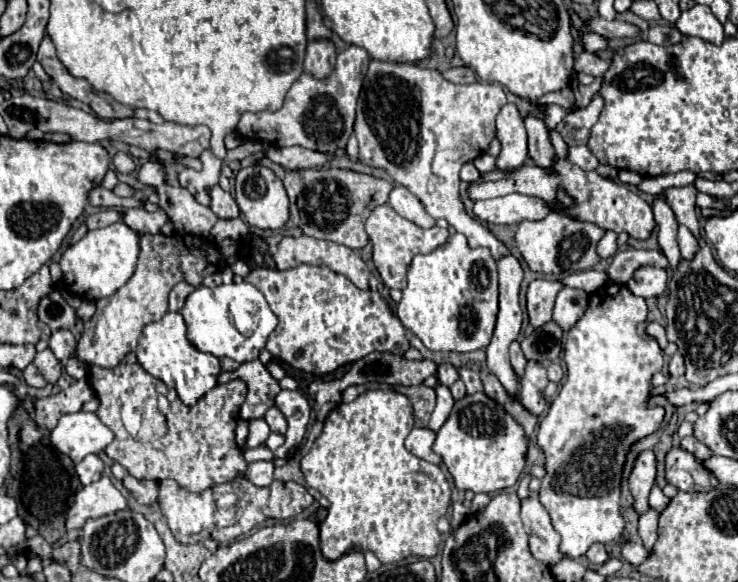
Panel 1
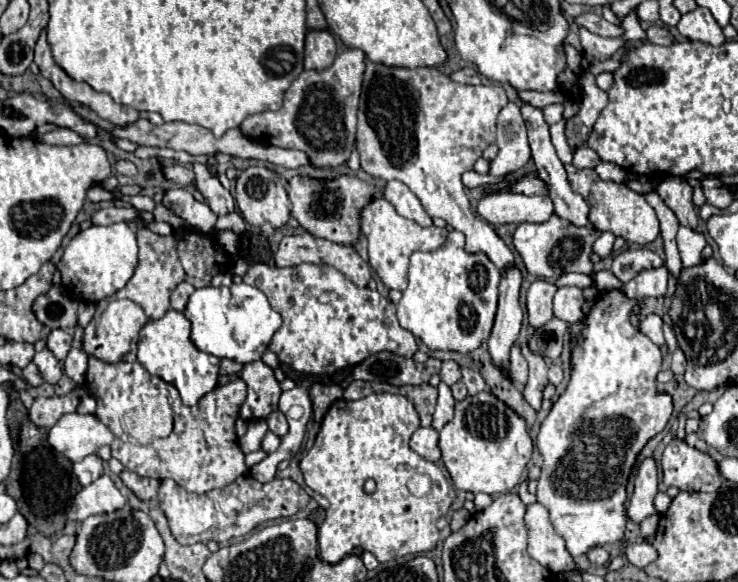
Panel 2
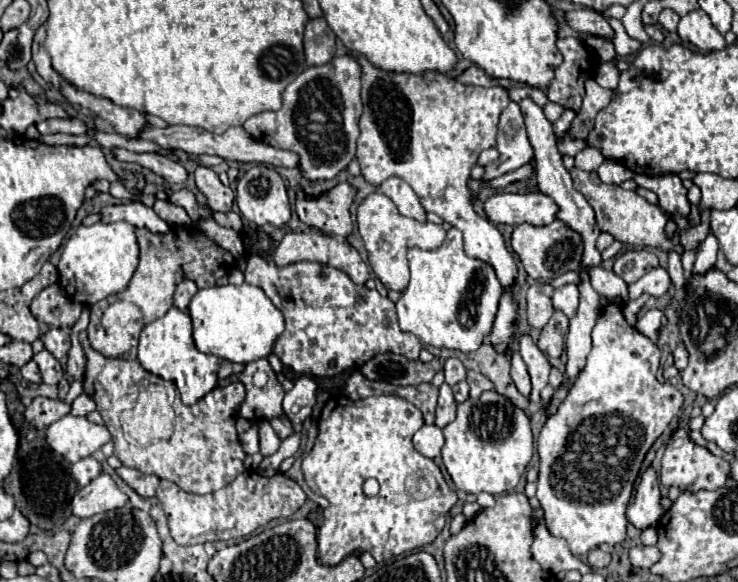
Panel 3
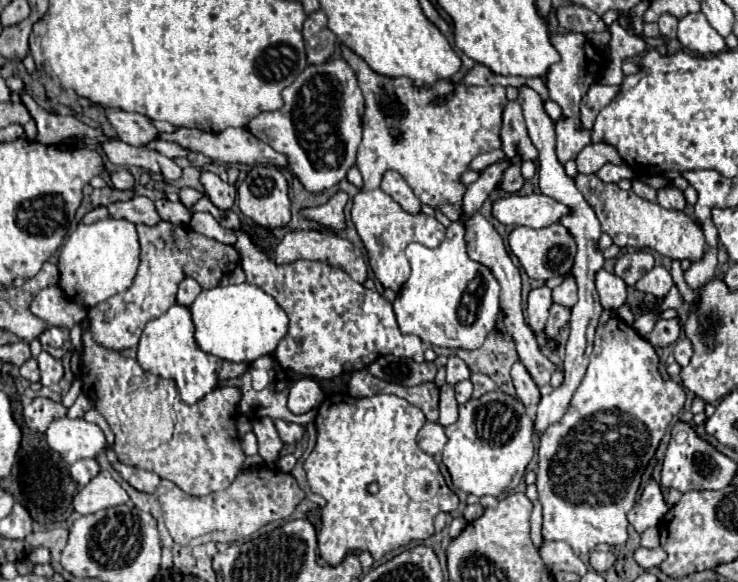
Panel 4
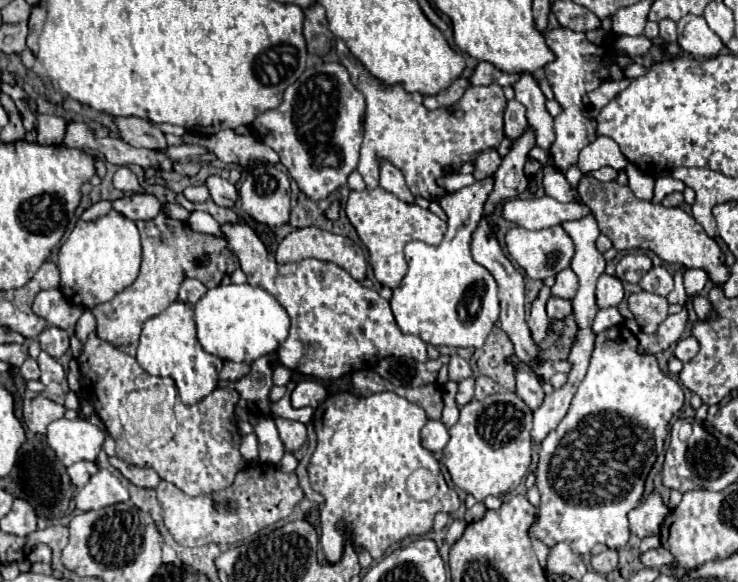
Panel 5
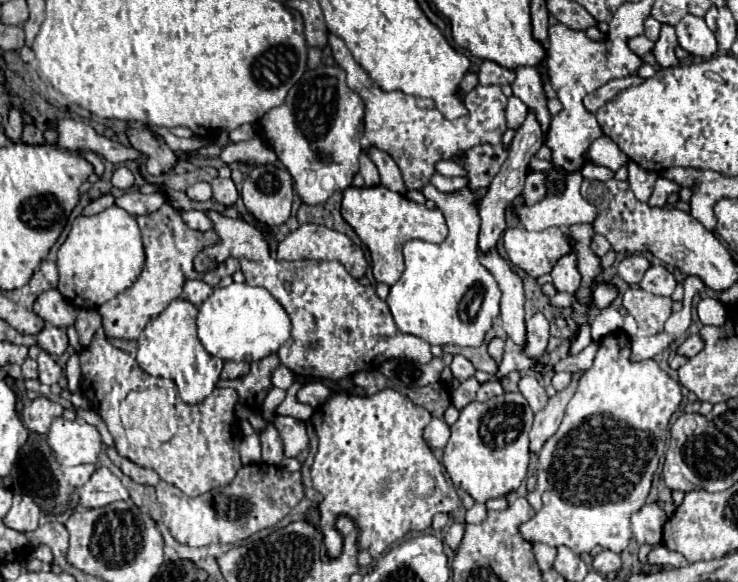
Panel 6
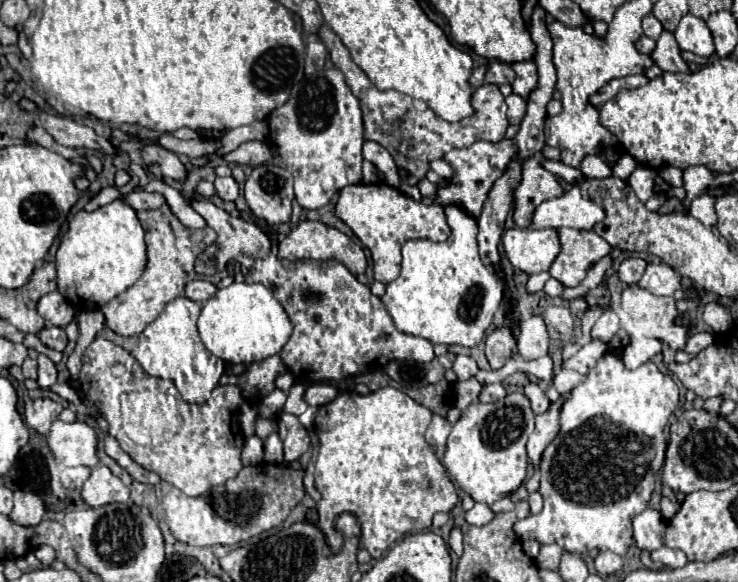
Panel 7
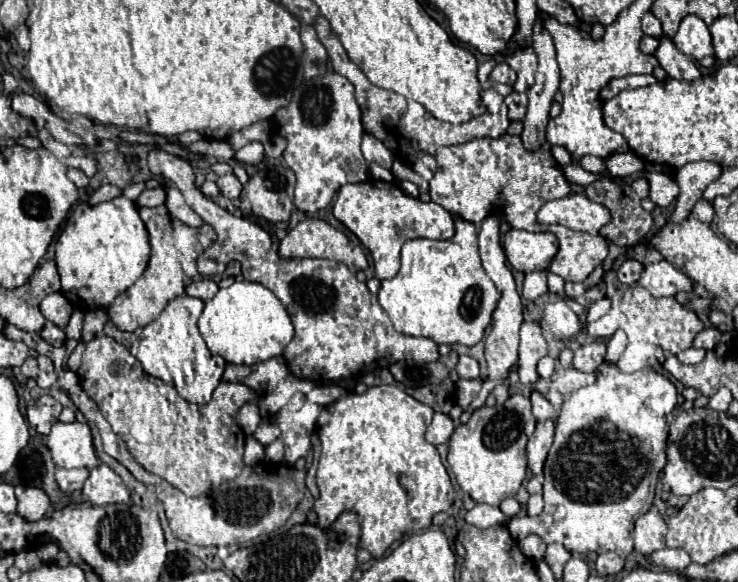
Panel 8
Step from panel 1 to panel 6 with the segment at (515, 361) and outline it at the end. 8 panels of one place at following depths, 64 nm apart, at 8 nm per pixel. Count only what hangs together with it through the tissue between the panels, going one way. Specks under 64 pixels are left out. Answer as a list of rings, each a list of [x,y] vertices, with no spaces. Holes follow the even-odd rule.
[[[522,376],[520,382],[518,382],[518,390],[528,400],[532,412],[538,412],[548,402],[548,396],[546,396],[544,388],[538,384],[538,380],[534,376]]]

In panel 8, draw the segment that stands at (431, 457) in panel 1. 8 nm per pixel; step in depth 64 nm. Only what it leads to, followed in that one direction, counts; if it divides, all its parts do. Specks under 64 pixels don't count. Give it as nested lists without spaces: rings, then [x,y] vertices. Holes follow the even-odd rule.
[[[434,414],[434,420],[430,422],[428,430],[426,430],[426,440],[434,446],[438,444],[446,444],[450,440],[454,432],[454,424],[450,420],[450,416],[446,414]]]

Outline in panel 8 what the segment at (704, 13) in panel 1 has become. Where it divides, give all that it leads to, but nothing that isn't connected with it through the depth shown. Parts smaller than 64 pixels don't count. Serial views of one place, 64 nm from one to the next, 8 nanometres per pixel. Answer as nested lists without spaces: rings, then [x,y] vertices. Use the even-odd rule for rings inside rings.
[[[694,14],[682,18],[680,28],[674,36],[674,44],[680,52],[684,52],[686,56],[690,56],[694,60],[700,60],[704,56],[714,56],[710,30],[704,24],[704,20],[700,20]]]

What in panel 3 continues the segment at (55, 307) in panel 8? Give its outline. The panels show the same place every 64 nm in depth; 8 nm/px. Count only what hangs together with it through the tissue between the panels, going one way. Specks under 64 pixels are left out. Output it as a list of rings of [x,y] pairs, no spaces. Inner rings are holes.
[[[52,284],[32,300],[30,310],[40,322],[48,324],[50,328],[70,330],[78,320],[82,306],[70,300],[60,284]]]

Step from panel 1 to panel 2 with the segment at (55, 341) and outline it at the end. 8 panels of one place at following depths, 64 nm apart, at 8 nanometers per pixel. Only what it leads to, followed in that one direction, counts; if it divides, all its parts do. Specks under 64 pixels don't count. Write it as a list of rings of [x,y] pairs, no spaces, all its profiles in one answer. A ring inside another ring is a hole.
[[[52,330],[48,336],[48,350],[58,358],[64,360],[68,350],[72,348],[72,334],[66,330]]]

